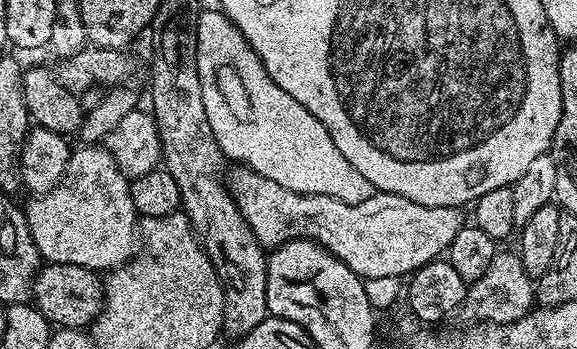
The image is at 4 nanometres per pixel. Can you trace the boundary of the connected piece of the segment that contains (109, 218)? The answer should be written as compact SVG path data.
M76 146L72 148L72 156L66 162L66 170L62 174L60 180L52 190L47 192L45 196L32 196L26 205L26 215L30 234L33 236L34 246L38 246L41 257L50 264L77 264L83 268L93 270L111 270L119 268L121 264L127 264L134 255L134 249L138 244L138 214L134 210L134 198L130 198L130 180L129 177L122 174L122 170L118 170L118 166L114 162L114 158L102 146Z

